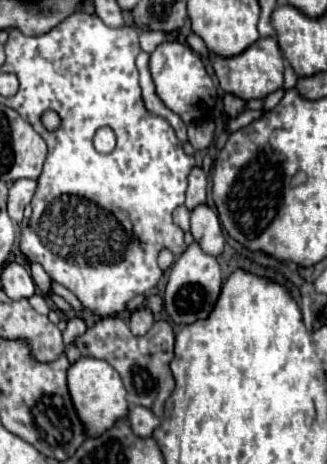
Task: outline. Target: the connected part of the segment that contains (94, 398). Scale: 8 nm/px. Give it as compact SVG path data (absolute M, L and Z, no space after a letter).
M81 357L77 359L69 371L67 371L67 383L69 393L73 399L73 405L81 417L81 421L87 425L87 435L95 437L101 435L105 429L109 429L117 419L123 419L127 415L127 393L121 383L119 373L103 359L93 357Z

